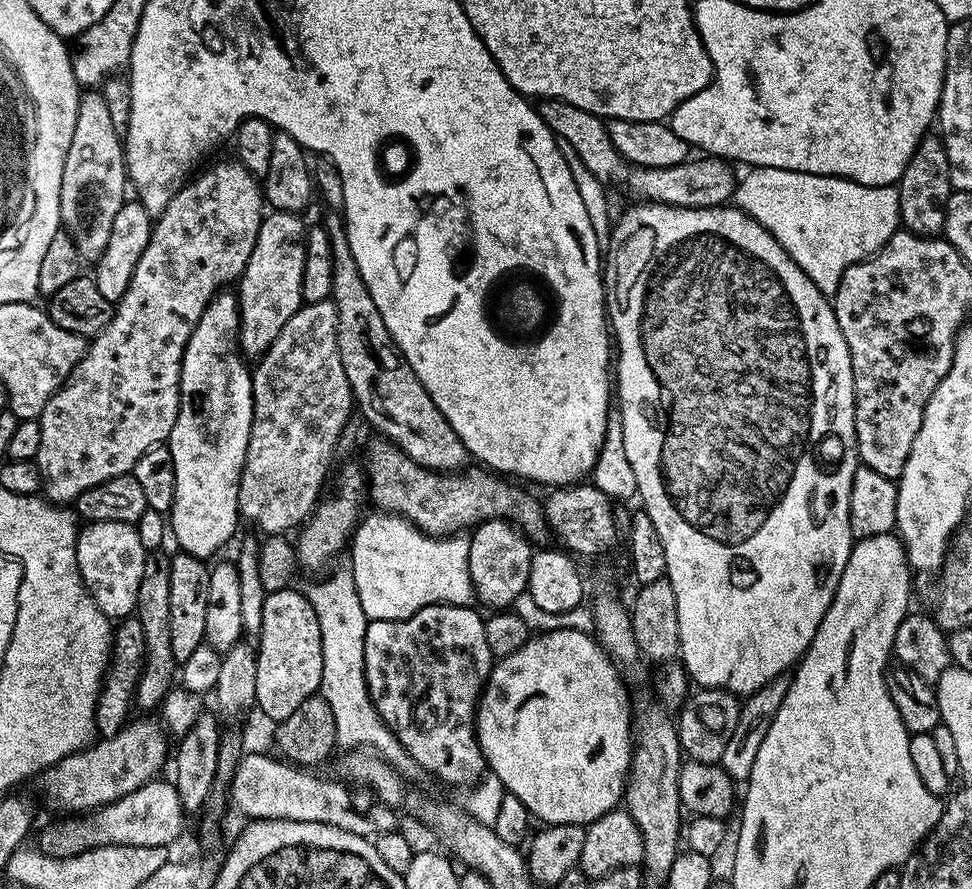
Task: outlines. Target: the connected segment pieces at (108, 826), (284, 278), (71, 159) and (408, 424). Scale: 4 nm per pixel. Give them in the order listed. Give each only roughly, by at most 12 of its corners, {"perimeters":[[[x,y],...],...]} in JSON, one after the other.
{"perimeters":[[[164,778],[40,836],[49,856],[167,849],[186,813]],[[269,211],[238,281],[259,358],[304,303],[306,224]],[[103,91],[80,97],[62,228],[100,259],[126,203],[124,141]],[[328,214],[338,354],[355,407],[431,472],[466,446],[418,382]]]}

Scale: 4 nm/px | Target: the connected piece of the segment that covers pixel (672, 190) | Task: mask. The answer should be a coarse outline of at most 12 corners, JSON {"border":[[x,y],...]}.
{"border":[[707,154],[678,166],[633,167],[644,202],[718,208],[738,183],[729,161]]}

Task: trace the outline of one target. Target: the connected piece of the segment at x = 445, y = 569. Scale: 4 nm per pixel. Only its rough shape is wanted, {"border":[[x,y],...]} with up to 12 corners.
{"border":[[368,514],[350,567],[369,620],[476,600],[467,535]]}

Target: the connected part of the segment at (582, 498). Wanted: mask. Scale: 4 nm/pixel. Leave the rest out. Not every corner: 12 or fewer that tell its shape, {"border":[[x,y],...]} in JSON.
{"border":[[591,482],[543,501],[569,553],[600,556],[616,544],[614,502]]}

